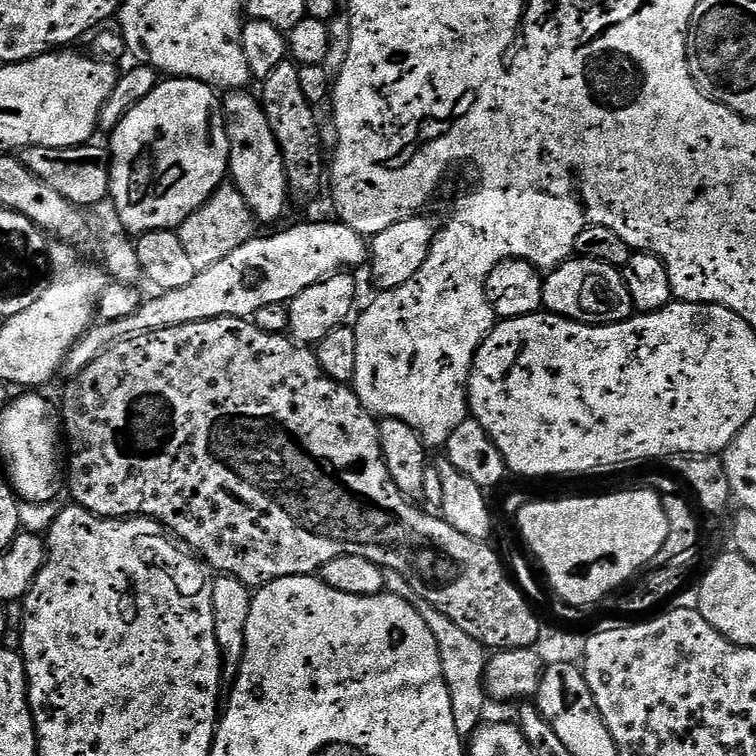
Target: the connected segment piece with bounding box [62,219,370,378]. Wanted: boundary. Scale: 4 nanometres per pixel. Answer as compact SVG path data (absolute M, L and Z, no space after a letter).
M324 220L321 224L296 224L273 236L253 235L252 239L238 246L238 250L230 250L226 258L214 262L214 266L199 269L186 286L160 292L153 300L152 297L145 299L140 308L134 310L134 314L124 318L93 323L66 354L63 375L66 374L68 378L77 376L86 370L86 366L90 366L90 362L94 362L94 358L129 336L223 316L251 318L258 310L262 310L262 306L288 304L295 296L302 294L302 290L310 290L310 286L327 276L356 270L352 268L369 259L369 241L351 225L332 220Z

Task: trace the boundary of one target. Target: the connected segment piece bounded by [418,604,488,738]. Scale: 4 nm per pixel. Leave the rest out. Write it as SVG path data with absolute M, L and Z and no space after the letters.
M422 604L418 606L423 622L434 636L435 645L438 646L439 662L447 689L451 696L451 708L454 715L454 726L460 737L471 737L472 733L483 721L484 708L488 703L488 695L484 688L485 666L487 664L487 651L476 639L459 629L450 618L446 618L433 607Z

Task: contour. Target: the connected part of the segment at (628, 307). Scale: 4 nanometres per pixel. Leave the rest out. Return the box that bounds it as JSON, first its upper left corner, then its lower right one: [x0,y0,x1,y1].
[543,258,634,324]

